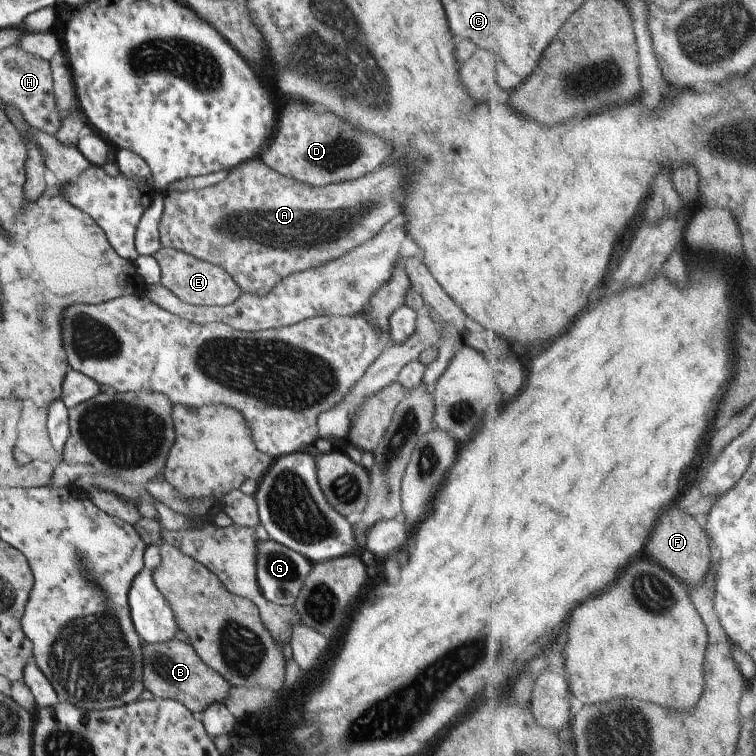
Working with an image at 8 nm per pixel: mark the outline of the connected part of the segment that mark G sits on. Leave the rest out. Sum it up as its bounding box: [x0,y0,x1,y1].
[256,538,312,606]

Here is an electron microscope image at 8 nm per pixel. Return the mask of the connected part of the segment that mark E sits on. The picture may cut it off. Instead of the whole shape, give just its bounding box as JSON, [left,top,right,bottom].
[154,247,242,306]

